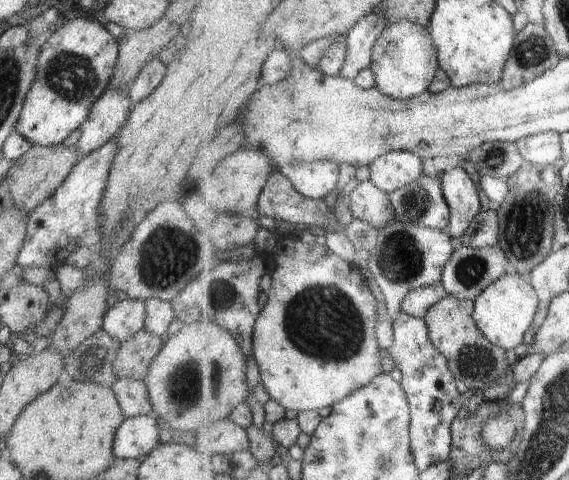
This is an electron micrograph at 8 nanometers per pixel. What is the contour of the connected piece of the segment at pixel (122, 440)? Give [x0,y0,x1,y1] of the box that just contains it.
[113,416,160,460]

